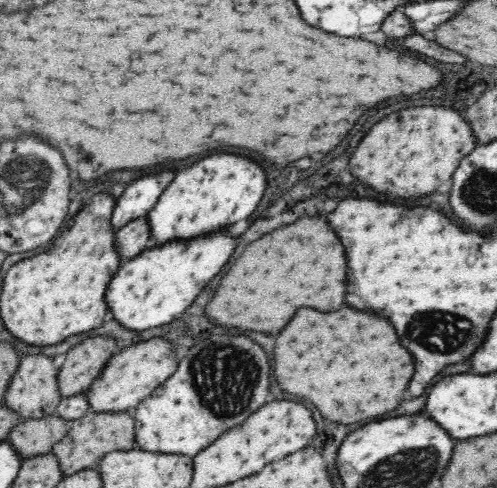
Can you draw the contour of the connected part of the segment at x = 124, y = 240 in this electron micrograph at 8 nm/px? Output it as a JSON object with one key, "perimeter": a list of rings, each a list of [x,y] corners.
{"perimeter":[[[142,216],[140,219],[130,221],[126,226],[122,226],[118,230],[118,250],[122,256],[136,256],[140,252],[144,251],[144,248],[152,246],[151,230],[149,229],[149,221],[146,216]]]}

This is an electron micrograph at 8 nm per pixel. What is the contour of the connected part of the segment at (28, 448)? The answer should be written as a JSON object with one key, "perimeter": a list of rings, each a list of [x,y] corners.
{"perimeter":[[[52,413],[42,418],[22,418],[10,431],[6,441],[21,459],[51,452],[52,447],[70,430],[70,420]]]}

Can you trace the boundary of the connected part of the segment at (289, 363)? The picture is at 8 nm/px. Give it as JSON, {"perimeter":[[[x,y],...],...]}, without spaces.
{"perimeter":[[[350,306],[338,312],[300,308],[276,338],[274,376],[278,384],[284,392],[310,398],[332,422],[354,424],[390,412],[402,402],[412,374],[414,360],[400,346],[392,324]]]}

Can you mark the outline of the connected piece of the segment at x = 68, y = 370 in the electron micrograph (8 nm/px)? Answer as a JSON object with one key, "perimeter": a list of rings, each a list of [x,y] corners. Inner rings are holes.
{"perimeter":[[[96,336],[71,348],[59,361],[58,388],[63,397],[87,392],[104,370],[118,340]]]}

